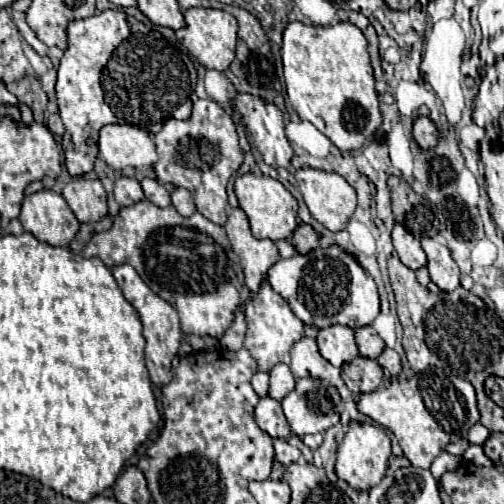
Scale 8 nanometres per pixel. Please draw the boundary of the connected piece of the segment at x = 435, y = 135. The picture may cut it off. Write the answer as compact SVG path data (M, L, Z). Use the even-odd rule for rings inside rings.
M417 117L413 121L413 139L421 149L431 149L439 139L439 131L429 117Z

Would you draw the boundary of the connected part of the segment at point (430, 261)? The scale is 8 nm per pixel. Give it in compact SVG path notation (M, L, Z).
M423 237L421 245L427 253L427 269L431 275L431 281L441 289L441 291L453 291L459 287L459 277L461 271L457 263L453 261L449 249L431 237Z

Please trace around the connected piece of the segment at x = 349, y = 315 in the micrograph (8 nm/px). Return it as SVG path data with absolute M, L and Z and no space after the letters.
M331 245L327 249L317 247L305 255L295 253L289 259L279 259L269 269L267 279L289 303L291 311L305 325L313 325L317 329L329 325L349 325L351 329L357 329L371 325L379 315L379 295L373 277L339 245Z

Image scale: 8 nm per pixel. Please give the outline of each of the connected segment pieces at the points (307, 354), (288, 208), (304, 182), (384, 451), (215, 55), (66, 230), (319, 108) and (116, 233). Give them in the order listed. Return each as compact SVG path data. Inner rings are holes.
M309 337L301 339L291 349L291 371L293 371L295 379L303 379L303 377L321 379L323 375L335 373L335 385L333 387L343 385L341 371L337 367L333 367L331 363L327 363L327 359L323 359L319 355L317 343L313 339L309 339Z
M245 173L235 179L235 195L239 199L239 207L247 213L251 231L257 239L289 239L297 227L297 201L295 197L277 181L265 175Z
M301 167L295 171L295 179L297 179L297 187L303 193L305 205L309 207L311 215L325 225L329 231L341 231L345 229L349 217L355 211L357 205L357 193L355 189L337 173L329 173L329 171L321 171L321 169L311 169L311 167Z
M353 423L337 447L335 473L339 479L347 481L353 489L369 491L383 479L389 457L391 457L391 441L383 427L371 425L371 423Z
M191 7L185 11L185 27L175 31L179 43L183 43L189 53L207 69L225 71L235 59L235 43L237 43L237 21L231 13L221 9L203 9Z
M47 189L25 197L19 221L25 231L55 247L67 247L81 227L67 201L59 193Z
M289 23L281 45L285 87L297 115L313 123L341 151L361 149L383 117L379 111L367 39L353 23L329 27Z
M139 201L123 207L109 231L95 233L81 255L99 257L107 267L119 263L135 267L151 291L179 311L183 333L223 337L241 303L237 289L245 281L239 257L231 249L225 229L201 213L183 217L175 207L161 209L151 201Z

